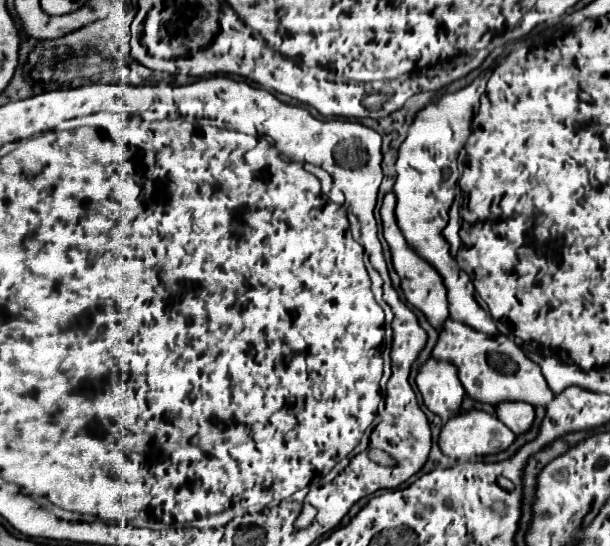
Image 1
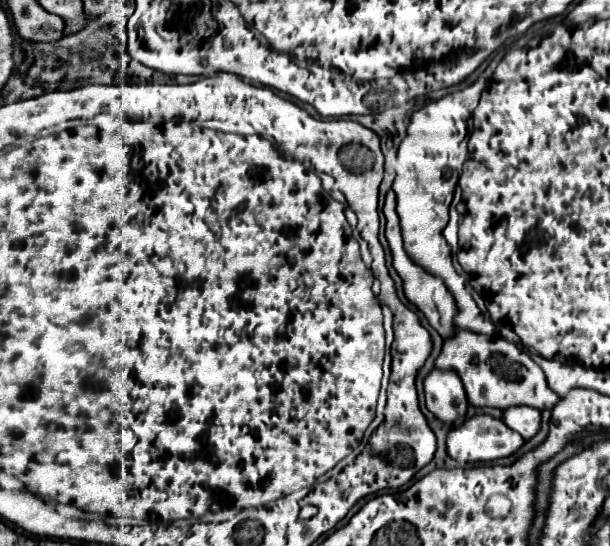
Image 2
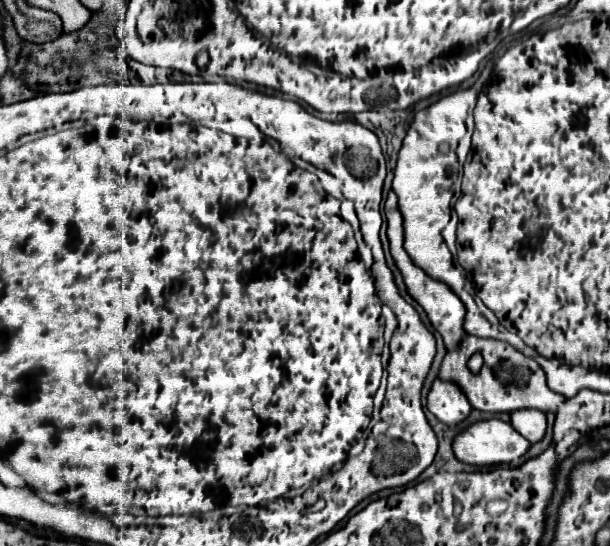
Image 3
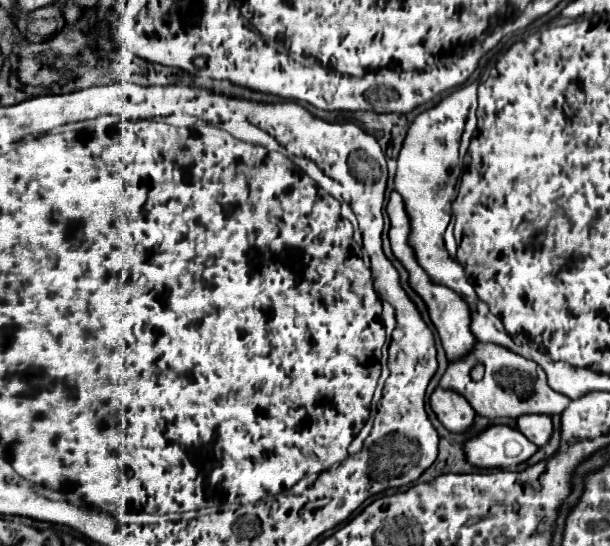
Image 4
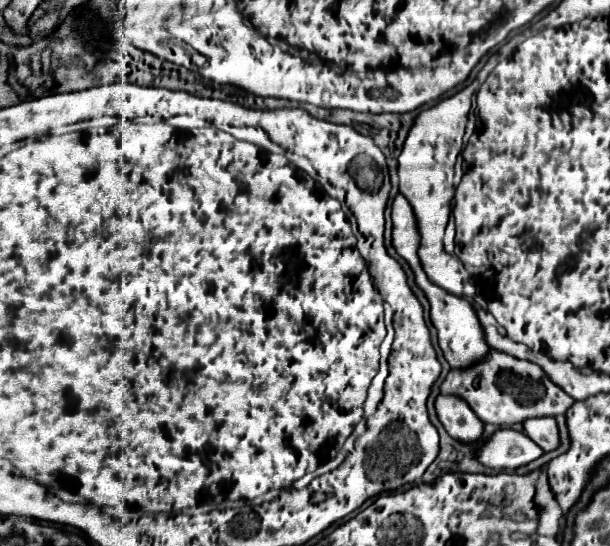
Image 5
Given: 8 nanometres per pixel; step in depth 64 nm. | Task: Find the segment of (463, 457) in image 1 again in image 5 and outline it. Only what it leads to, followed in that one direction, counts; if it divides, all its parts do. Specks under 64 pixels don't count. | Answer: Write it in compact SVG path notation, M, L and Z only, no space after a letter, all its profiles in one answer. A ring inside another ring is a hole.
M498 430L478 452L478 460L494 470L516 470L538 460L544 454L526 434L516 430Z

